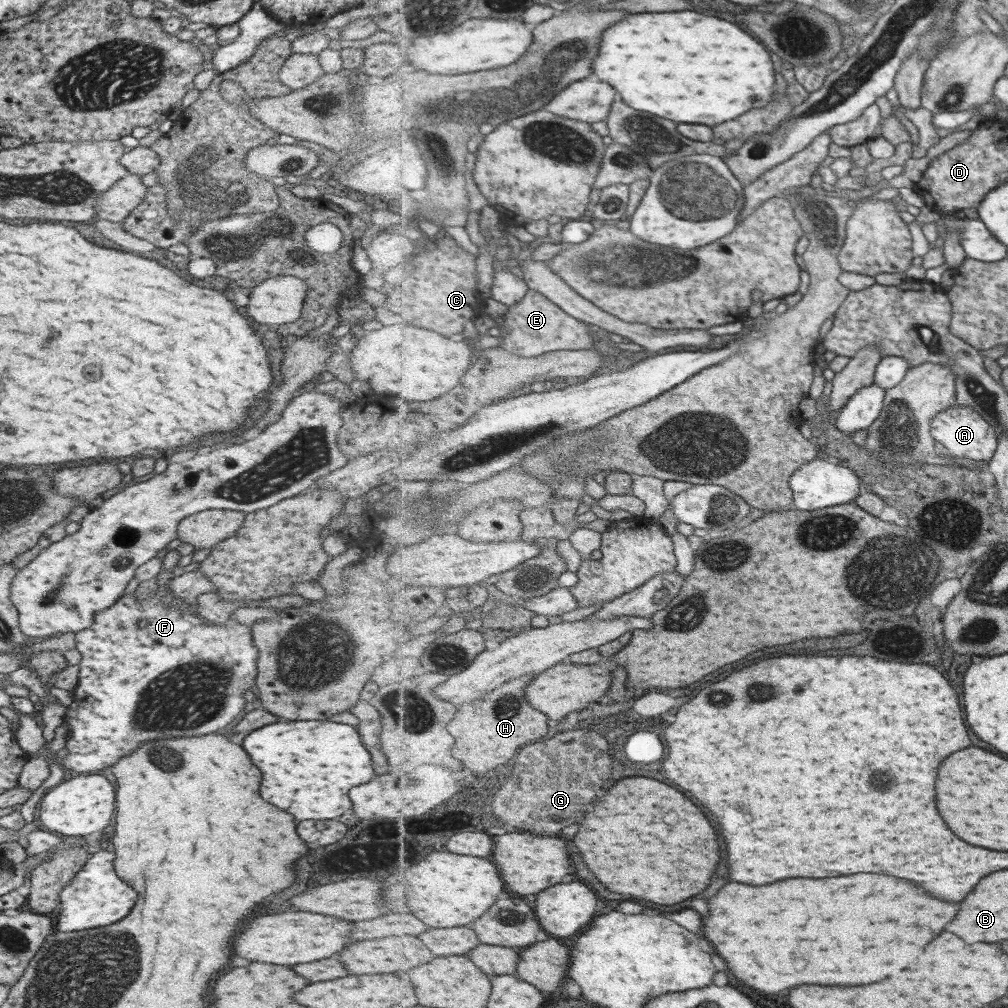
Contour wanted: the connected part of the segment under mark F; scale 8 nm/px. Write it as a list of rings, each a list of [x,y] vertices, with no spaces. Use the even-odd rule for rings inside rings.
[[[135,593],[123,595],[119,597],[109,608],[95,613],[93,622],[83,630],[75,633],[76,650],[80,654],[78,662],[77,684],[72,692],[73,701],[66,707],[64,718],[60,724],[66,730],[65,756],[58,760],[59,766],[63,770],[73,770],[78,774],[94,773],[96,770],[103,770],[112,764],[115,764],[120,758],[131,754],[131,750],[135,750],[142,742],[146,740],[155,740],[156,738],[181,738],[182,736],[203,736],[203,734],[211,734],[217,732],[219,728],[227,726],[235,716],[239,716],[239,712],[245,706],[243,693],[247,690],[255,689],[256,678],[256,647],[252,645],[252,636],[250,628],[241,625],[233,619],[228,619],[223,625],[211,625],[197,615],[187,613],[185,608],[177,606],[175,602],[163,602],[163,598],[151,595],[146,599],[142,599],[141,603],[135,601]]]

